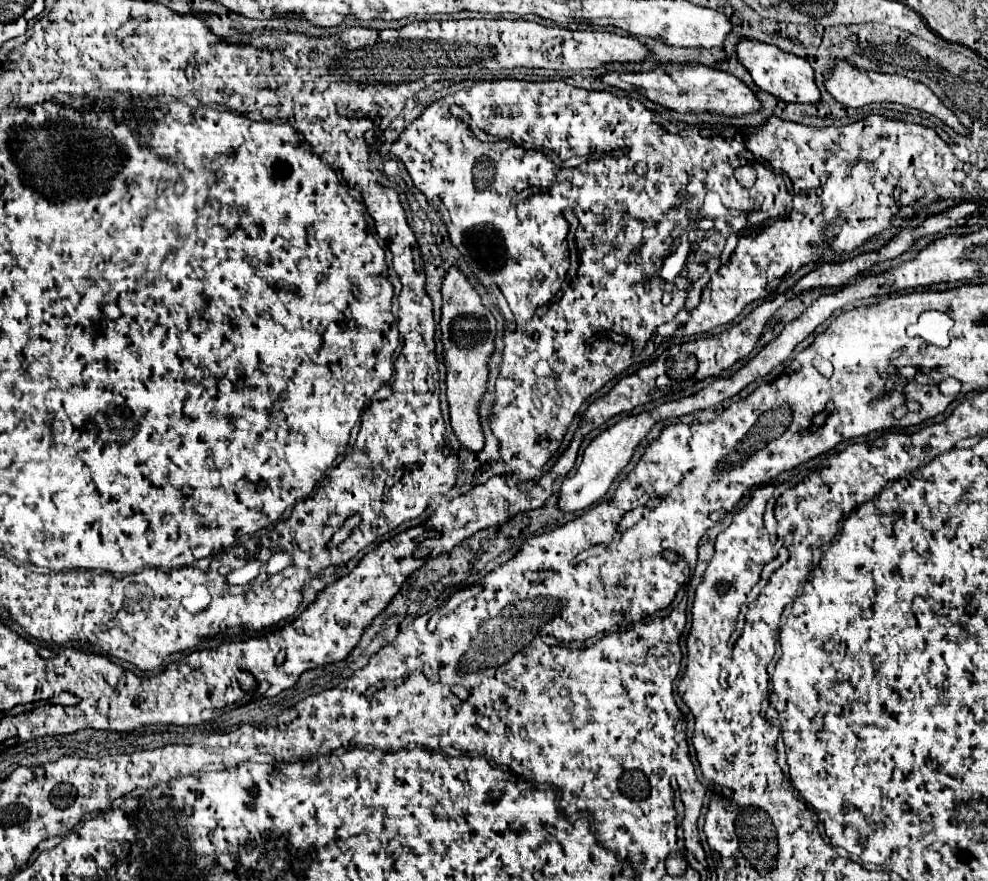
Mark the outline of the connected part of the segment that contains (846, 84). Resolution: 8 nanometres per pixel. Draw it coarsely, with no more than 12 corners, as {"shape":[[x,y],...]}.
{"shape":[[833,59],[825,89],[843,105],[901,103],[967,135],[919,81]]}

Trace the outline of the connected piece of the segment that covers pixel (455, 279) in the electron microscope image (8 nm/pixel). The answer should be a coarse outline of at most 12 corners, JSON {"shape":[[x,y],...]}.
{"shape":[[451,267],[441,287],[441,341],[451,427],[483,449],[477,403],[495,317]]}

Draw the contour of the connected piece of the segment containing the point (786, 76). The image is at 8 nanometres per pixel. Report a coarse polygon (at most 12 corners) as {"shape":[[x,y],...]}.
{"shape":[[743,37],[737,59],[783,101],[815,103],[807,59]]}

